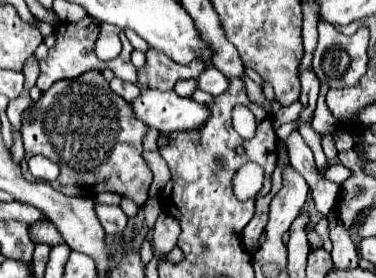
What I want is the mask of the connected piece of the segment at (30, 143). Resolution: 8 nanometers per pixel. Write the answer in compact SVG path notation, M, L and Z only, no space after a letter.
M89 70L71 80L59 80L41 94L33 104L31 114L21 118L25 144L25 158L21 162L23 176L33 182L27 162L31 156L43 154L51 162L59 164L61 174L53 186L61 188L63 194L83 196L117 192L143 206L153 180L153 172L143 160L141 144L147 130L149 126L135 118L133 106L109 88L109 82L99 70Z

